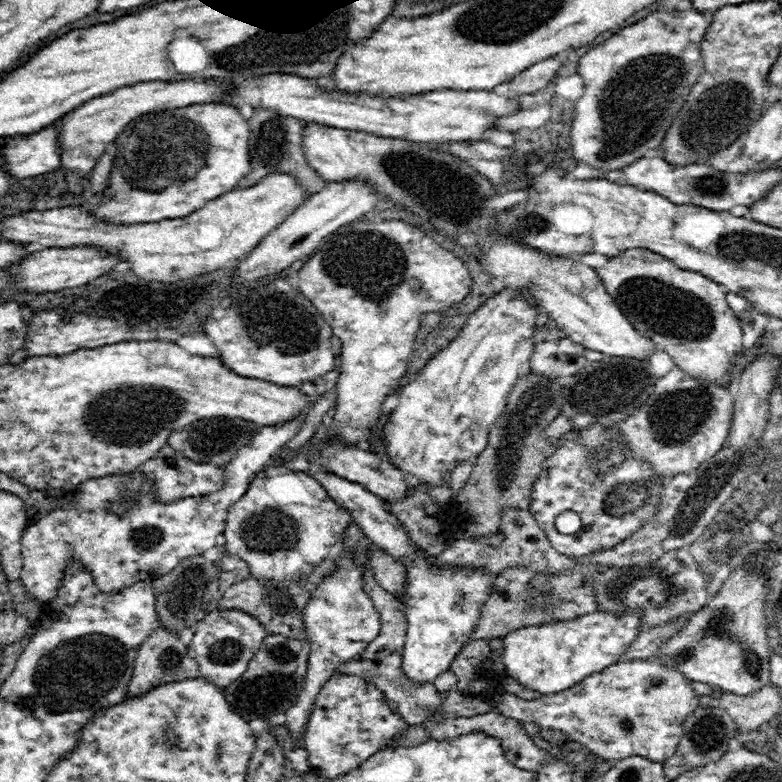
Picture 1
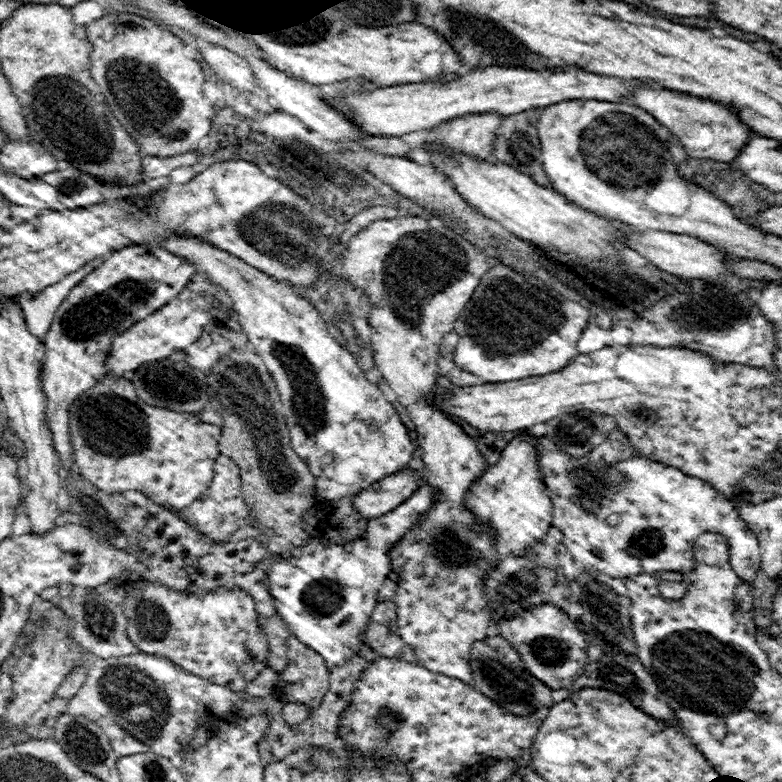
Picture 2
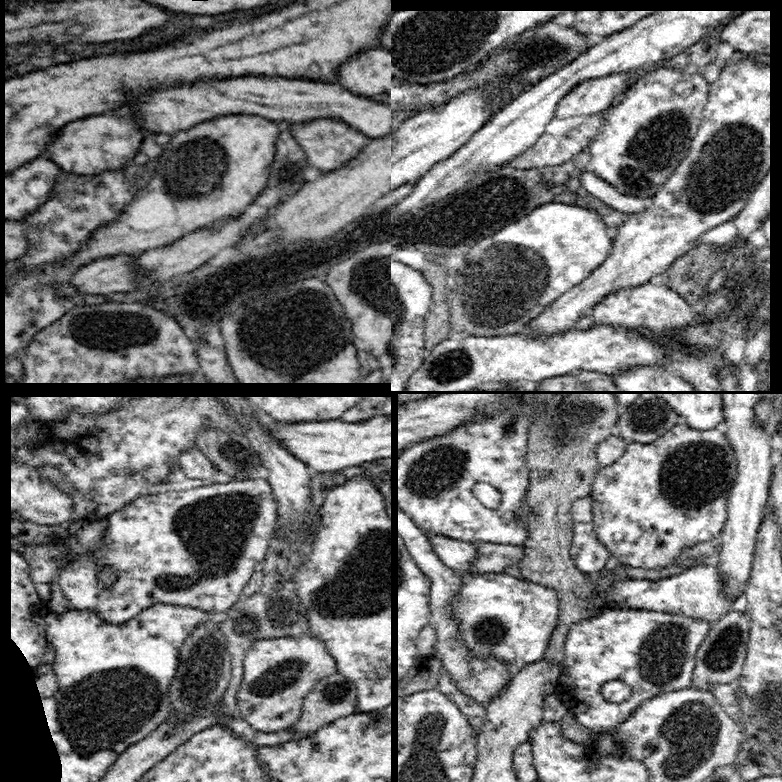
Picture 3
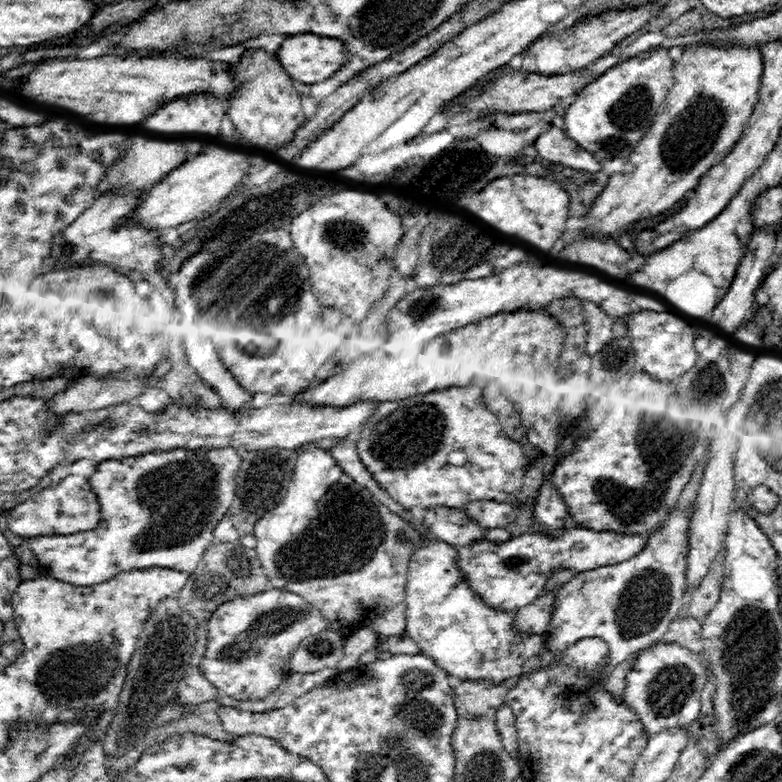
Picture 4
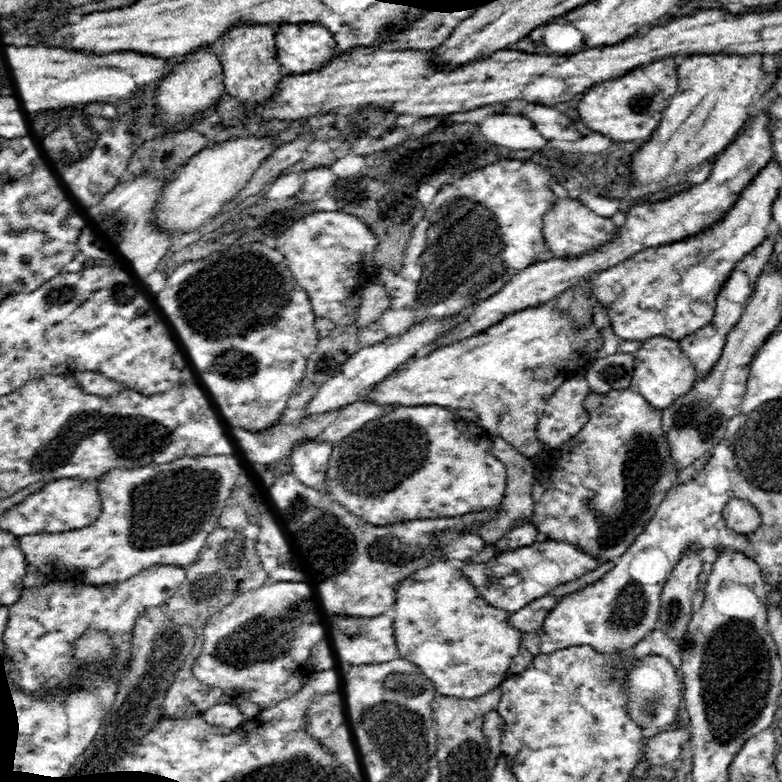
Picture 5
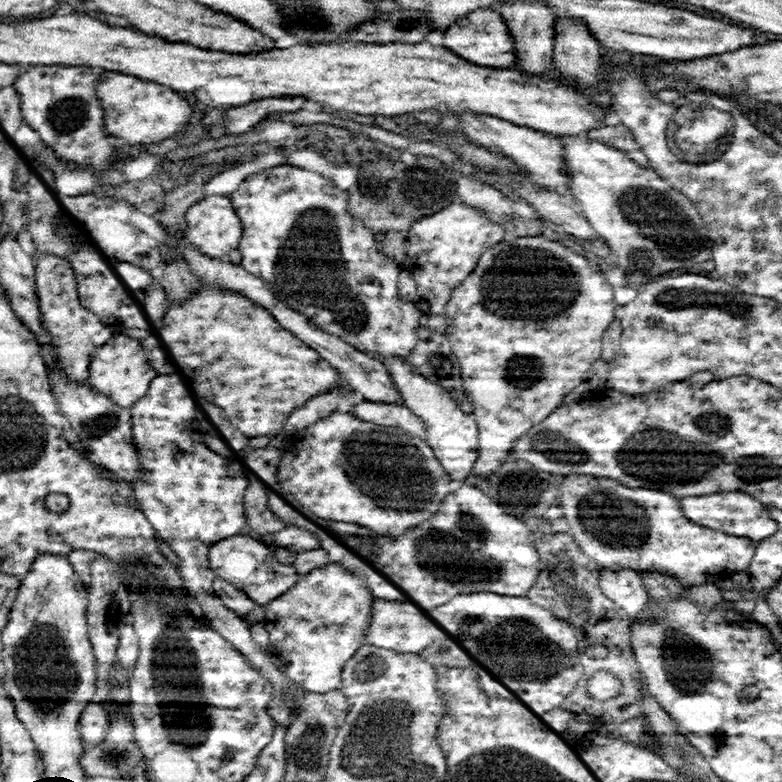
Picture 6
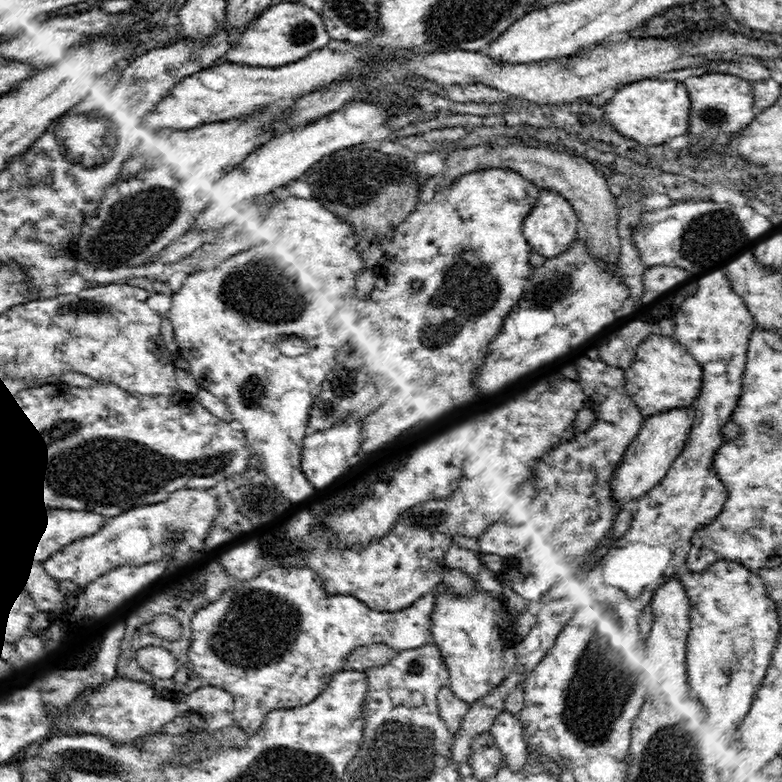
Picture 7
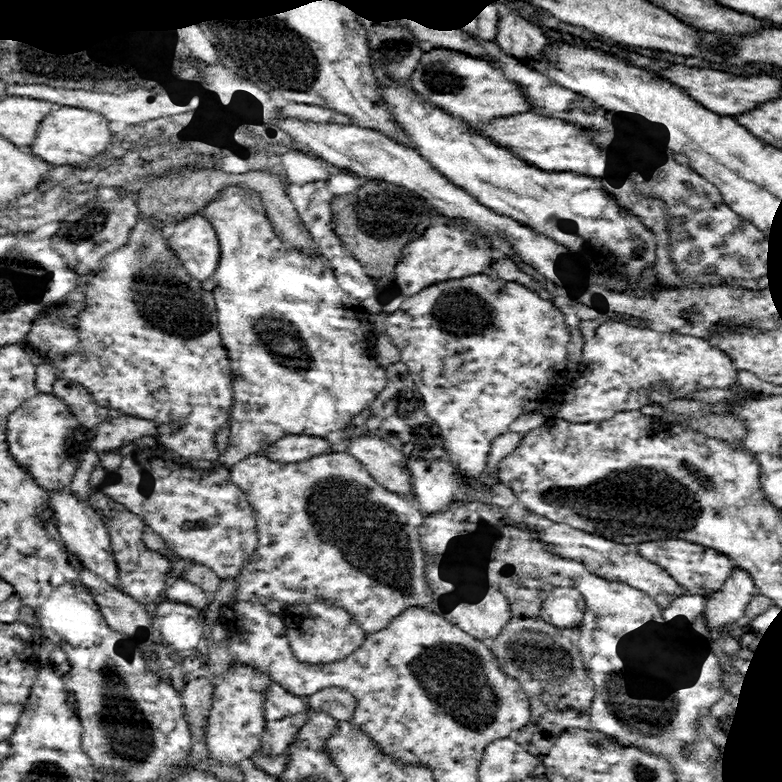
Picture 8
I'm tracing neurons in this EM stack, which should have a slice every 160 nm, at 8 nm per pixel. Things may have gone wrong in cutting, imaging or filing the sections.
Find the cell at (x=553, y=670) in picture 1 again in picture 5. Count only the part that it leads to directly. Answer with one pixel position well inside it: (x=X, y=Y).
(x=779, y=454)

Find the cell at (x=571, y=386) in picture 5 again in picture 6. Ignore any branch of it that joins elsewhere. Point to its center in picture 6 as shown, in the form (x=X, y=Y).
(x=471, y=545)

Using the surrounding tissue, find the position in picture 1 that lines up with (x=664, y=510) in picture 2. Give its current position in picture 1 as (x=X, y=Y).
(x=117, y=510)

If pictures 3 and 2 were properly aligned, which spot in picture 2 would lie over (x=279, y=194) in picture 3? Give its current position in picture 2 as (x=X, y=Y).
(x=538, y=172)

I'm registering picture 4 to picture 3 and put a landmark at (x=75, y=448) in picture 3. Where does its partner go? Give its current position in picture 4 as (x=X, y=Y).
(x=44, y=409)

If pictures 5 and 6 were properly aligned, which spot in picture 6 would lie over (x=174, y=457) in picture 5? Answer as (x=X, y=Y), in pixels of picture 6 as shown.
(x=611, y=470)

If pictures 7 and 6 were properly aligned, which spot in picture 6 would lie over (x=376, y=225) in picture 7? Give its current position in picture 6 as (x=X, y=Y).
(x=403, y=222)

